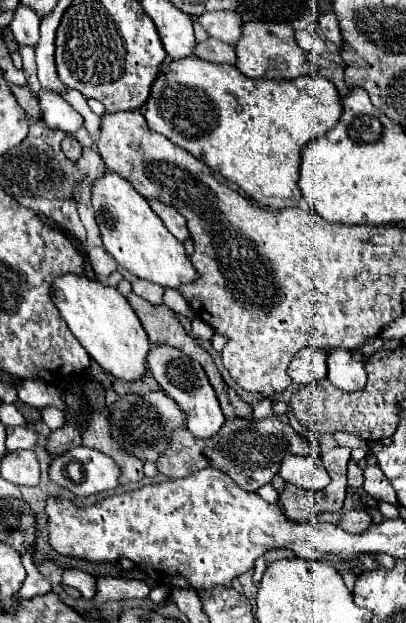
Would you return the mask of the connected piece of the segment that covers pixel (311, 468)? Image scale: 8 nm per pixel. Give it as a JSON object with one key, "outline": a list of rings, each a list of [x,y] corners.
{"outline":[[[285,456],[281,462],[279,476],[283,478],[283,482],[309,492],[319,492],[331,482],[321,458],[309,456]]]}

